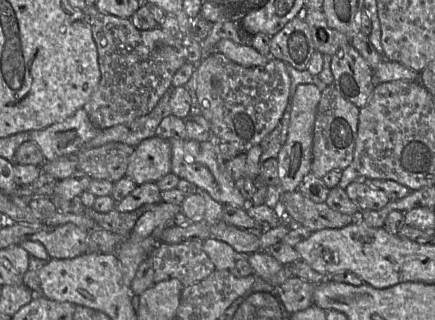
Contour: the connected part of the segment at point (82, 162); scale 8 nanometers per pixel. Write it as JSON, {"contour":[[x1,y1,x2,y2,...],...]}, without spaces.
{"contour":[[110,142,96,148,80,149,77,169,92,179,115,183,126,176,134,148,122,142]]}

